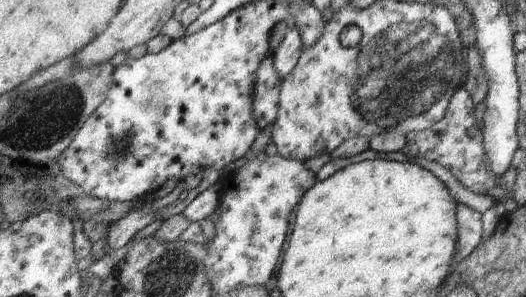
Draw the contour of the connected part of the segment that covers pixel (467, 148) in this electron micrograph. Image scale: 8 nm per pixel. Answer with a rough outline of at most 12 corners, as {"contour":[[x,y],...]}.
{"contour":[[457,89],[445,116],[405,134],[406,151],[482,194],[500,186],[486,161],[476,103]]}

